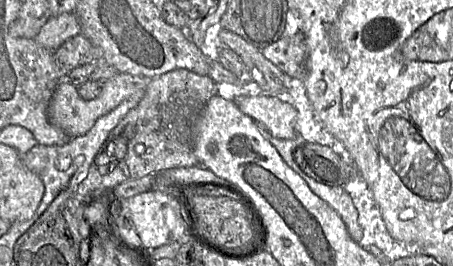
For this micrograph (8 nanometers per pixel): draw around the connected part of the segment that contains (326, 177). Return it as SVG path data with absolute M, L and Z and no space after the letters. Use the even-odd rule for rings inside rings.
M304 142L295 149L294 158L305 174L327 186L344 187L350 179L359 176L351 157L344 161L329 146Z

